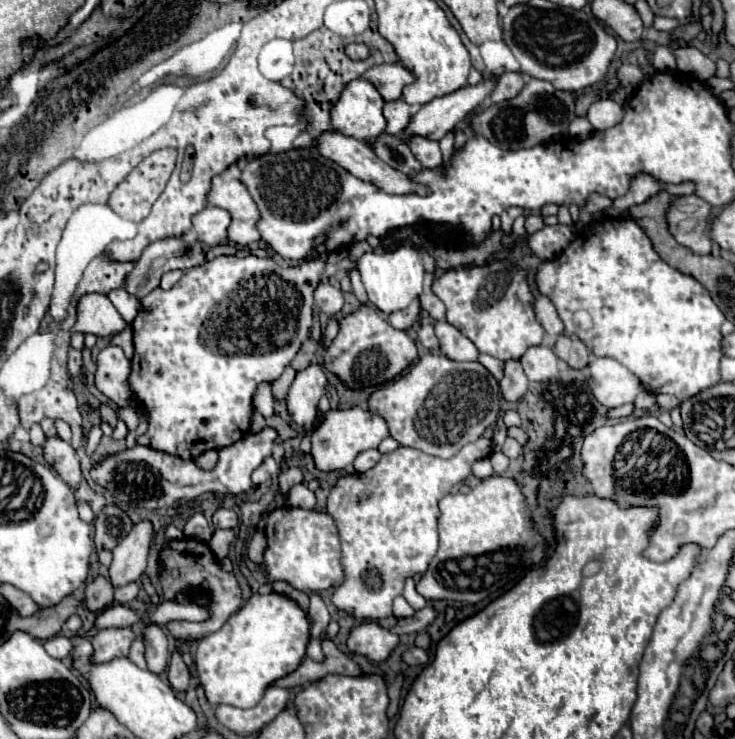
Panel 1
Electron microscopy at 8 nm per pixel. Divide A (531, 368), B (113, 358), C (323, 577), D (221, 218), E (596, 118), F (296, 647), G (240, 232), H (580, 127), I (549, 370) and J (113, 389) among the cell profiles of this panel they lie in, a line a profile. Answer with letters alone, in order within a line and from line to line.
A I
B J
C
D
E
F
G
H

